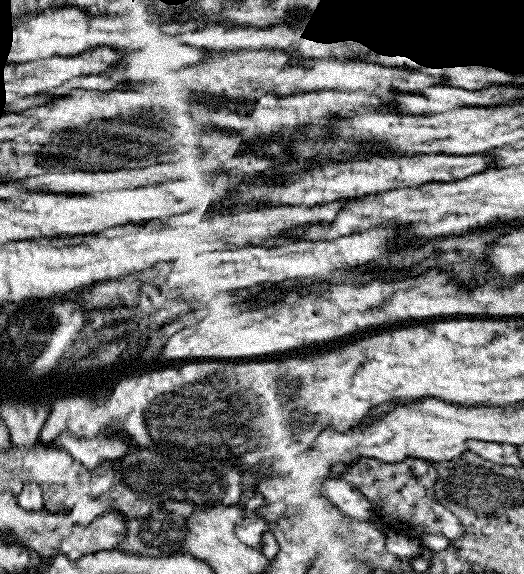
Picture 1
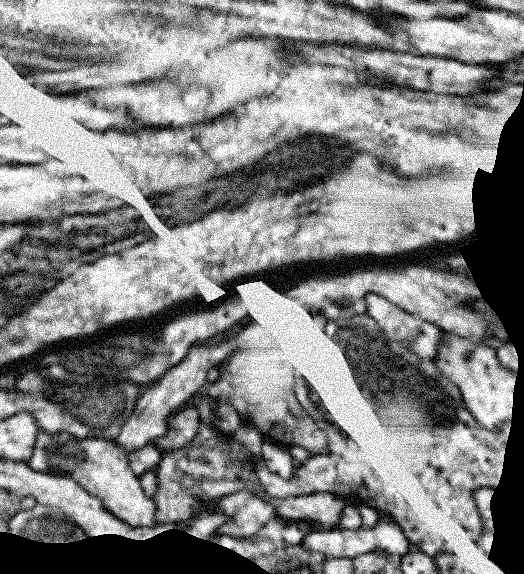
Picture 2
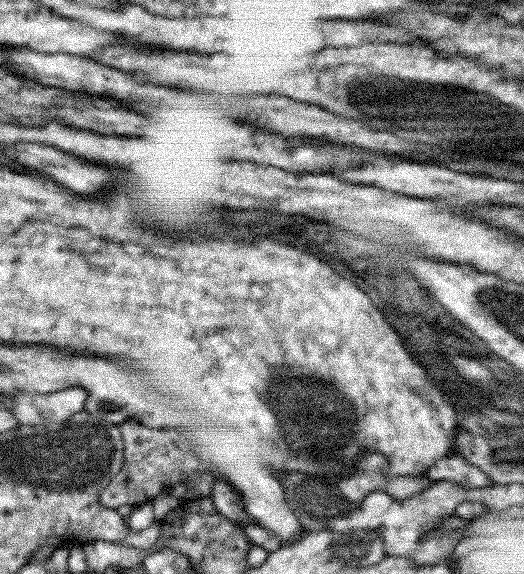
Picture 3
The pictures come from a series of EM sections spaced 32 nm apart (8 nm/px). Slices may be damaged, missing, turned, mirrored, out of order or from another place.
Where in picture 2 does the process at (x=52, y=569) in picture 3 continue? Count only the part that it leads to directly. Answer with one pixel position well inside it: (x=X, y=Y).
(x=369, y=517)

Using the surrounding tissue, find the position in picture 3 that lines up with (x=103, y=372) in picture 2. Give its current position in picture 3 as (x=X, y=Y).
(x=303, y=442)

